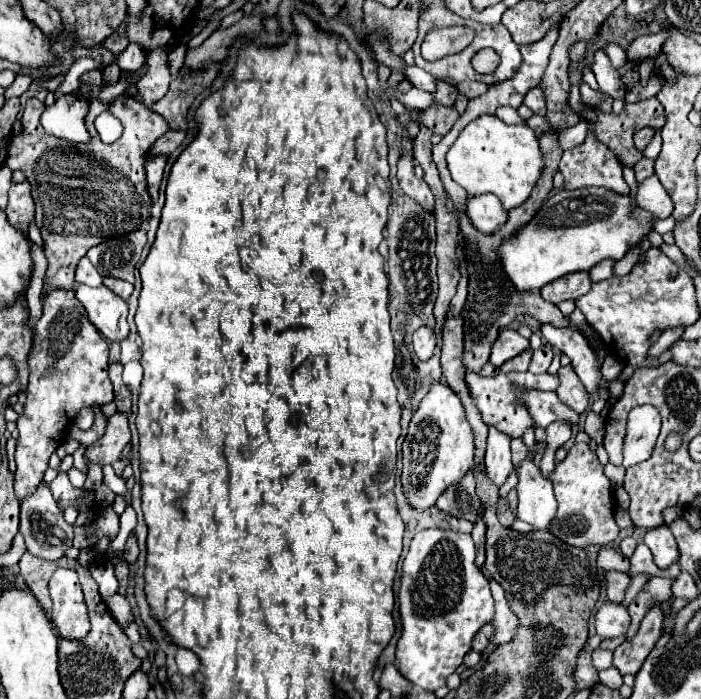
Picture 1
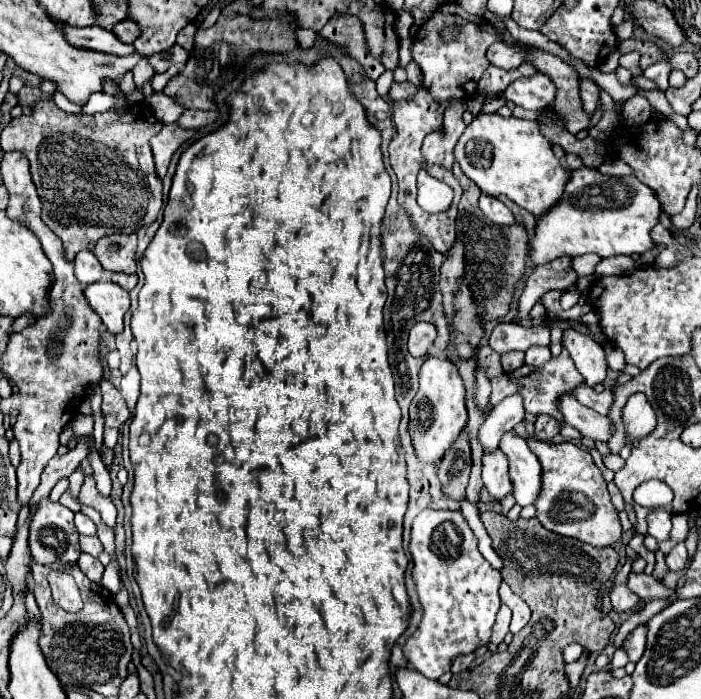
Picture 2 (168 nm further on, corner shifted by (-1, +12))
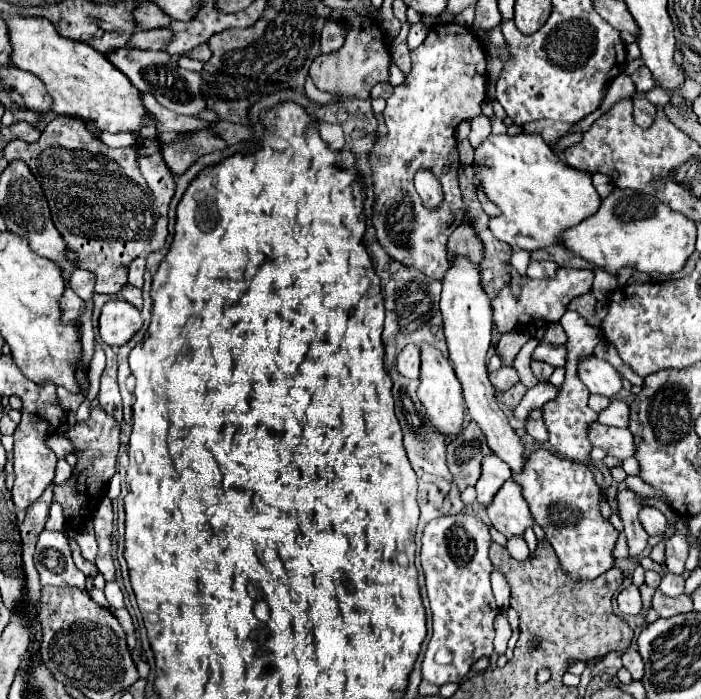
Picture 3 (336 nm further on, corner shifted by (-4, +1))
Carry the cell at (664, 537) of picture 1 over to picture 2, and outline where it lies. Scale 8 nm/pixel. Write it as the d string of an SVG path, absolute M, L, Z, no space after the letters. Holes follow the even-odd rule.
M651 510L649 512L649 518L647 518L647 524L649 524L649 534L661 542L661 540L667 540L669 538L669 530L671 530L671 514L667 510Z

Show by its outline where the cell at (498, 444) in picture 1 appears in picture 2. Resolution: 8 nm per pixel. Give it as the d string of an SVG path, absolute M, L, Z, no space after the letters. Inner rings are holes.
M501 450L485 454L481 478L493 500L501 502L505 496L513 494L513 482L509 480L509 462Z

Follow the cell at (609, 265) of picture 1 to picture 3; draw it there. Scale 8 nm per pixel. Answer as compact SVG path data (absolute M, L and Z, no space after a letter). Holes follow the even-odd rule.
M558 269L554 279L548 281L532 281L532 279L522 279L522 293L518 299L514 299L514 295L510 293L510 287L506 285L500 295L492 301L492 311L494 311L494 323L498 325L500 333L512 331L514 327L520 327L522 319L544 319L548 323L558 321L570 299L584 295L592 289L592 279L594 279L594 271L592 269Z

